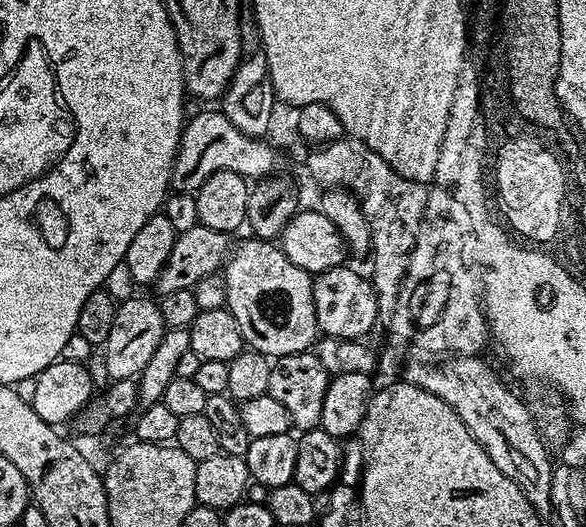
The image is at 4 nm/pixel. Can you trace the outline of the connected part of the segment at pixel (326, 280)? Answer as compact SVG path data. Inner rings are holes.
M345 264L313 276L313 297L317 331L321 336L340 340L361 340L379 324L379 297L368 275L360 276Z

